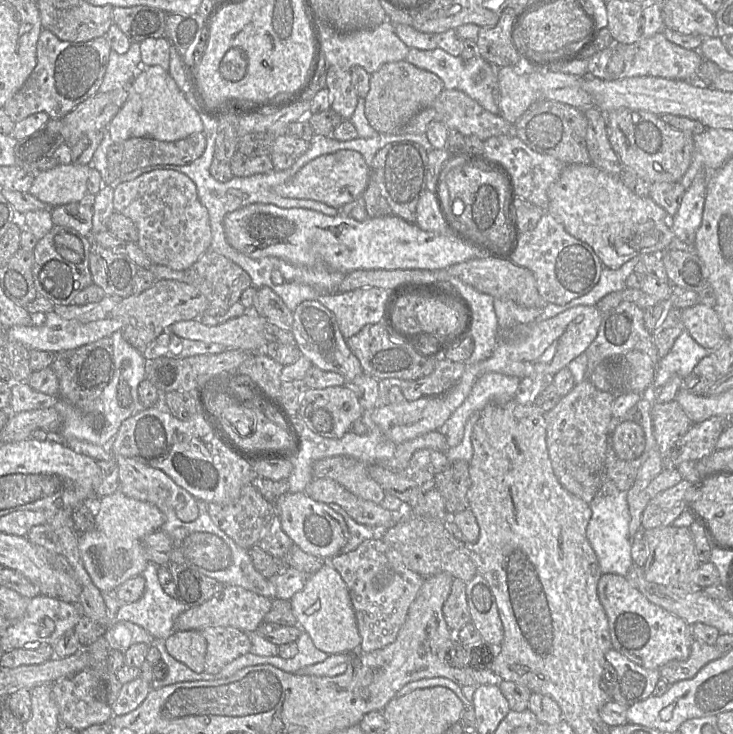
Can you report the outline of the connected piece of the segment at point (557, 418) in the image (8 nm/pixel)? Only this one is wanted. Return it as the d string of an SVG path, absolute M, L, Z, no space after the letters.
M588 378L576 384L557 405L545 412L546 436L553 471L562 486L588 504L593 500L605 479L607 433L612 416L615 394L599 390Z

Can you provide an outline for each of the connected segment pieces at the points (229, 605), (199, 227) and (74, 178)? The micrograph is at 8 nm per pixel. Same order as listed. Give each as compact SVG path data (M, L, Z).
M225 585L222 591L208 601L187 609L174 622L174 631L201 631L206 627L232 627L244 633L253 632L263 622L271 608L272 599L258 595L240 586Z
M153 170L134 180L121 182L114 187L113 206L115 211L134 222L138 229L137 244L153 264L186 271L209 249L212 232L208 211L199 201L196 185L185 174L174 170Z
M57 164L35 176L28 193L50 207L91 199L87 193L90 165Z

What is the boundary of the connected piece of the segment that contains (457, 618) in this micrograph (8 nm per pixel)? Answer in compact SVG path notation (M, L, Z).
M454 578L450 593L443 604L442 612L447 626L453 634L457 634L467 623L471 623L466 582Z

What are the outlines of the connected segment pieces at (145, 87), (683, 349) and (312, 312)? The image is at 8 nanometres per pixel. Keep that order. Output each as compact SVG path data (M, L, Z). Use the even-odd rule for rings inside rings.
M150 66L141 67L137 72L126 101L108 124L107 131L114 144L136 137L173 142L203 132L203 123L199 112L188 102L169 72L161 66Z
M685 329L675 340L671 350L660 359L651 388L663 386L673 375L682 379L711 351L698 344Z
M317 300L304 301L297 306L293 311L293 325L290 331L301 355L315 367L340 374L344 377L346 385L363 374L360 362L348 348L335 316Z

